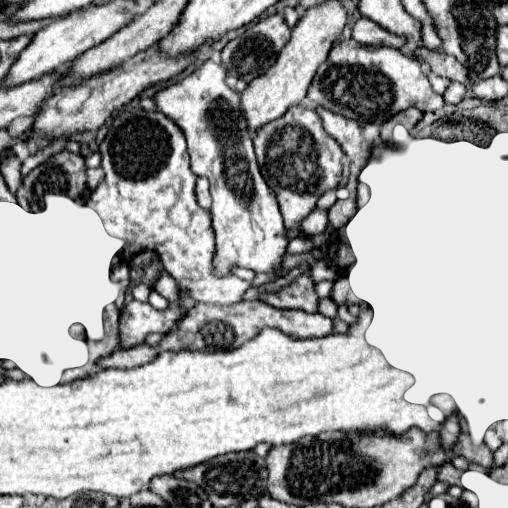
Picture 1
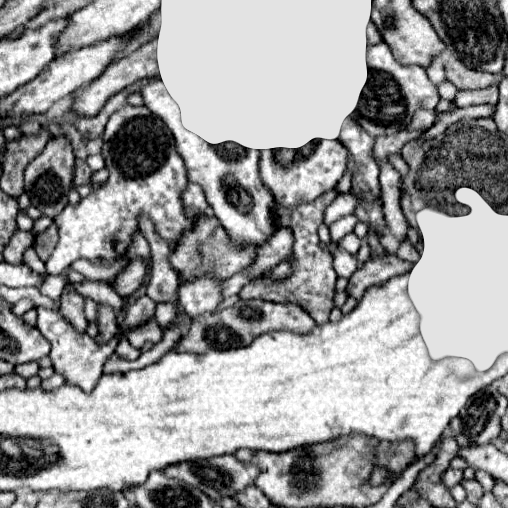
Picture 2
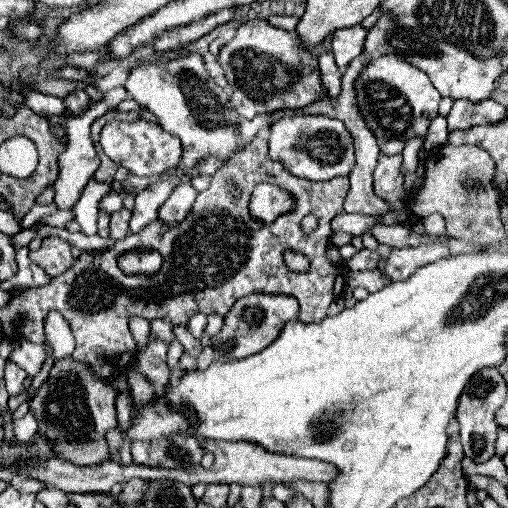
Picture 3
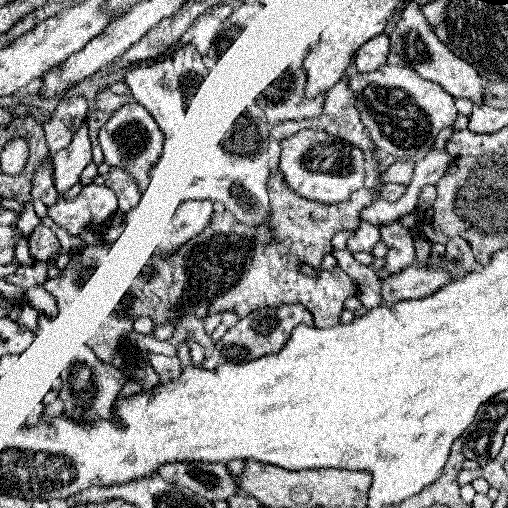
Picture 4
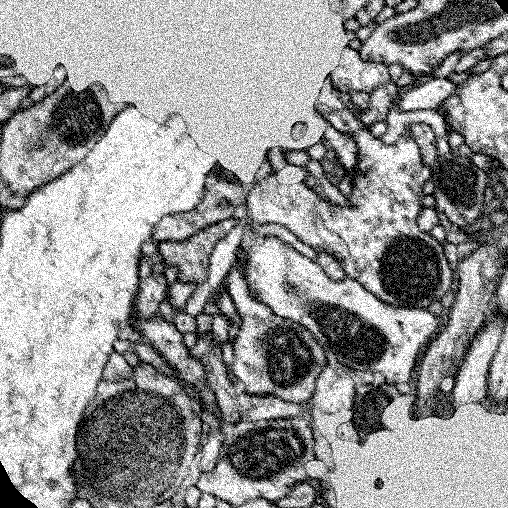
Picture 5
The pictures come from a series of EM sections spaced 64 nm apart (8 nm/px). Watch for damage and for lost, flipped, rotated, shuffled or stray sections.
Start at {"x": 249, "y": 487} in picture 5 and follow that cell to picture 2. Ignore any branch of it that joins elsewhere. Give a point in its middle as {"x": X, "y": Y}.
{"x": 380, "y": 95}

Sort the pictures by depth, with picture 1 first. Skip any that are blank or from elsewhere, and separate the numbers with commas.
1, 5, 2, 4, 3

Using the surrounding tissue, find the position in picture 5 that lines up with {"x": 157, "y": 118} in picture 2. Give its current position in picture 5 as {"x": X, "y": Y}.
{"x": 413, "y": 304}

